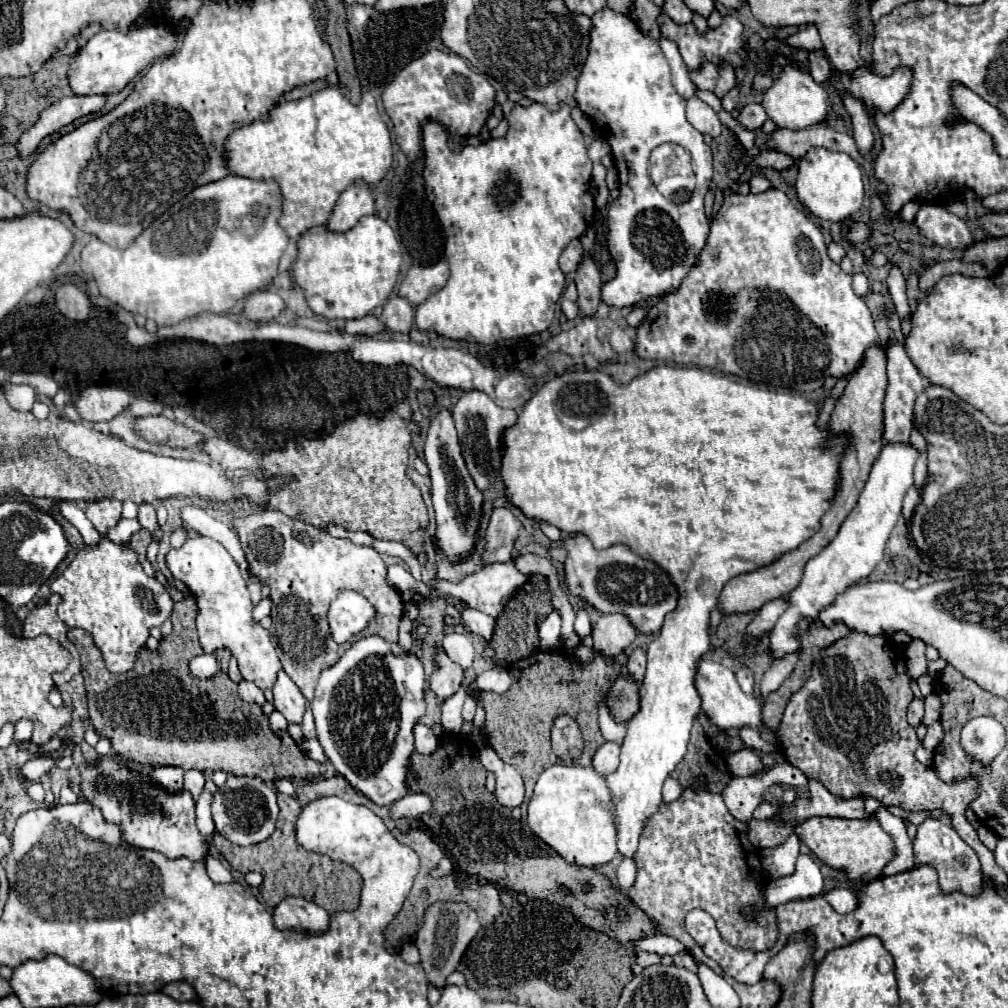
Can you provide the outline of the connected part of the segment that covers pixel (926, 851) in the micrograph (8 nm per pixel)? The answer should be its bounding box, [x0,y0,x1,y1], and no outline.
[914,818,982,894]

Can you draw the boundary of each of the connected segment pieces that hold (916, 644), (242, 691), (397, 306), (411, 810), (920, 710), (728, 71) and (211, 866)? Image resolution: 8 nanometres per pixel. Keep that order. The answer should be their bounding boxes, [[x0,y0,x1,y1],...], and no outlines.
[[906,640,928,678],[238,680,266,706],[380,296,414,334],[390,794,432,820],[908,698,924,728],[714,60,736,98],[204,856,234,884]]

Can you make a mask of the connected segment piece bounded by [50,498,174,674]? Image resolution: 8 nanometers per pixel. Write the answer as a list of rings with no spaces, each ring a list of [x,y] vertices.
[[[112,498],[88,502],[86,518],[102,534],[102,540],[96,546],[84,544],[68,568],[50,582],[50,592],[62,598],[58,604],[58,618],[70,628],[86,630],[94,638],[104,660],[110,660],[110,672],[122,674],[134,666],[138,652],[146,646],[150,628],[162,626],[174,602],[168,590],[142,570],[138,554],[128,542],[118,544],[108,538],[108,530],[122,518],[122,502]]]

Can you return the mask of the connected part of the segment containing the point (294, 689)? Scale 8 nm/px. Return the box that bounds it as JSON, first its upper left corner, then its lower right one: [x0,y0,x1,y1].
[272,672,306,724]

